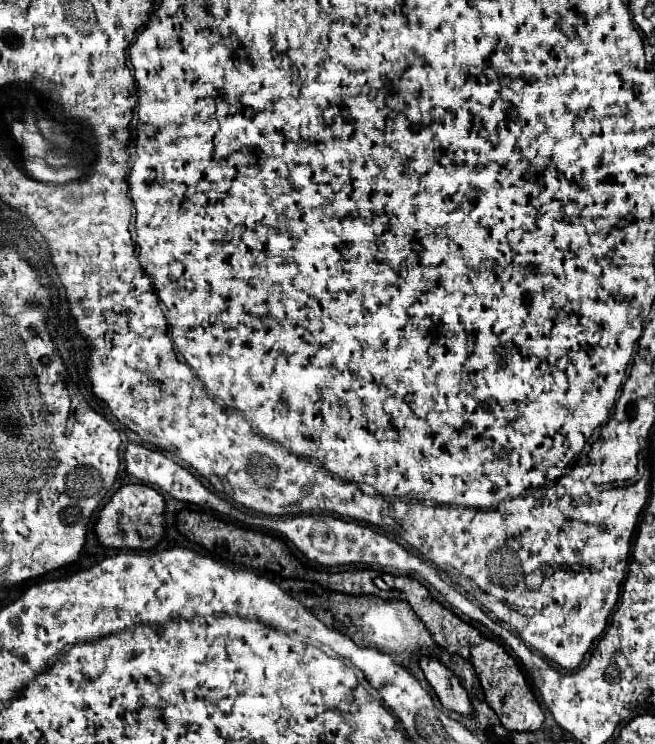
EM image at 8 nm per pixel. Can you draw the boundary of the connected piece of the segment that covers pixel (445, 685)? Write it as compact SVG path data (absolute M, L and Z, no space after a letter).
M422 657L420 667L422 667L428 683L434 687L440 703L446 709L456 711L460 715L468 715L468 717L474 715L472 701L470 701L466 689L460 685L460 681L452 675L450 669L446 669L442 663L438 663L432 657Z

